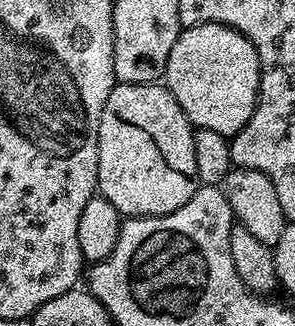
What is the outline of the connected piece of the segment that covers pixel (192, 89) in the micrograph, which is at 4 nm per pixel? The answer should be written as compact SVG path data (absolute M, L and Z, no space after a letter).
M225 24L195 25L183 29L178 42L174 42L162 80L193 129L215 130L231 138L250 122L256 109L260 63L254 46L238 29Z

